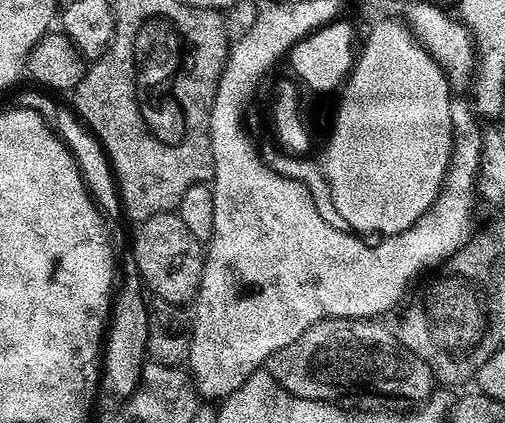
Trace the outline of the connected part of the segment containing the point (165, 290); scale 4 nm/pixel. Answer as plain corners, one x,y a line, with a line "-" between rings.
175,211
151,215
146,221
135,224
134,230
136,236
133,234
130,239
130,259
136,264
141,284
157,299
191,304
200,291
206,254
198,237
186,229
182,217

